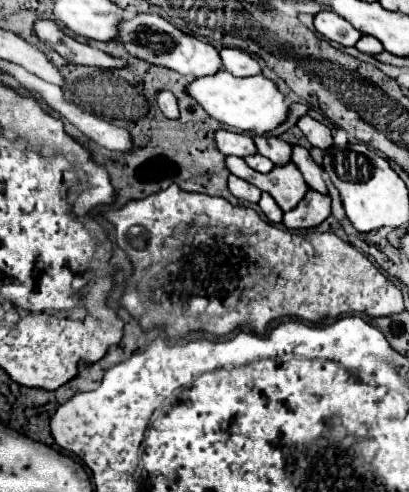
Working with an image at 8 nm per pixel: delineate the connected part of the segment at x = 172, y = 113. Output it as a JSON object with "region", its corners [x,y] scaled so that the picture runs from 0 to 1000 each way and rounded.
{"region":[[[394,187],[384,195],[384,211],[394,220],[394,228],[418,240],[418,244],[433,244],[438,240],[438,220],[433,220],[433,199],[418,191],[418,187]]]}

